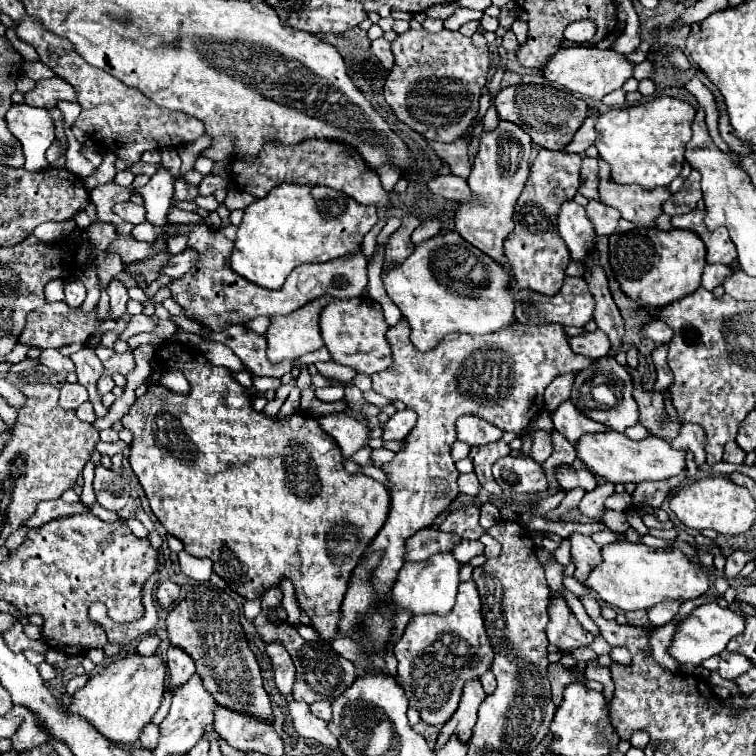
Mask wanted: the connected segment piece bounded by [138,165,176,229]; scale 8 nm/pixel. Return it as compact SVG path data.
M158 165L158 171L150 177L150 181L142 189L138 189L138 193L142 193L144 197L146 221L150 221L156 229L166 223L170 199L174 193L174 181L176 177L168 171L168 167Z

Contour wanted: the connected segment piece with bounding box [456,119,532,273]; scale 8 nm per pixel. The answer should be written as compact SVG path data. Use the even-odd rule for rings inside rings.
M500 119L494 131L482 131L478 155L474 159L472 173L468 177L468 185L472 189L474 199L470 203L462 203L460 211L456 213L456 231L468 243L472 243L480 251L502 263L508 273L510 273L510 265L504 257L502 241L514 229L514 221L512 221L514 205L530 173L530 151L532 151L530 135L526 135L522 127L510 121Z

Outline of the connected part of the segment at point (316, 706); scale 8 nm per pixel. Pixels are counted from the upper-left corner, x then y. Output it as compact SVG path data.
M330 701L312 703L310 709L312 709L312 713L314 713L316 717L320 717L320 719L324 719L324 721L330 721L330 715L332 715L332 711L330 711Z

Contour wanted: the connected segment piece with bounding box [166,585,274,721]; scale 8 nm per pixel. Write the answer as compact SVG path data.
M198 585L188 593L186 599L178 601L168 611L166 625L170 645L182 647L194 659L196 671L200 673L206 689L220 705L252 717L268 721L274 719L270 699L262 687L260 667L240 623L238 603L230 595L208 585Z

